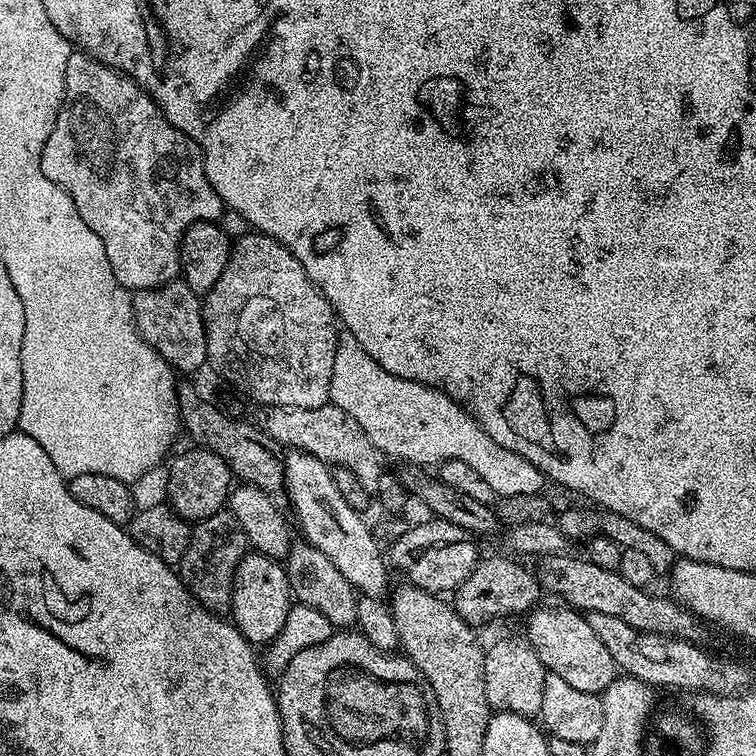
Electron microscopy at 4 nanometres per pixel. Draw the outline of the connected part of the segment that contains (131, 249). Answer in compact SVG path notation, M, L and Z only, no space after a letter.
M74 50L66 62L66 82L64 83L64 101L58 110L58 118L54 122L54 130L50 130L50 138L46 138L46 146L42 150L42 174L50 178L78 206L78 214L82 214L82 222L102 238L102 246L106 246L106 258L110 258L110 270L114 270L114 278L123 288L131 290L133 293L141 292L147 288L160 288L163 284L168 284L181 275L180 261L182 259L182 245L184 243L184 231L194 222L203 220L219 221L220 215L224 212L225 206L222 198L210 186L210 178L206 178L204 169L204 155L200 153L198 145L182 130L178 130L162 114L162 110L150 98L146 90L138 87L128 76L121 72L108 68L102 62L98 62L94 57L87 56L82 51Z

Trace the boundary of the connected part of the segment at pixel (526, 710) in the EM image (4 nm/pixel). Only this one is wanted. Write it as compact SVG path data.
M504 636L487 645L484 653L486 698L489 709L496 712L513 712L519 716L536 718L544 705L546 669L532 648L532 641L520 636Z

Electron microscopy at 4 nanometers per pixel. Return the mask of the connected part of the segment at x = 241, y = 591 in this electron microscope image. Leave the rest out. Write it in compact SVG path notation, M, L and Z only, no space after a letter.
M255 550L236 567L236 577L232 587L232 611L230 619L249 644L267 646L286 626L286 614L292 609L294 597L288 585L288 574L283 563L271 560Z

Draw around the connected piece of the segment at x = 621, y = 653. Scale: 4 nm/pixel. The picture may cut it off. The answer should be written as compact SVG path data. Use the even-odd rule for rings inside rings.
M585 612L584 617L586 622L590 622L591 628L594 629L594 634L598 634L598 639L601 640L602 646L606 646L606 650L610 650L610 658L614 658L617 669L623 675L632 676L635 680L652 685L653 689L685 688L688 692L696 692L695 694L735 696L751 685L748 684L752 680L750 669L739 664L736 660L731 660L728 656L715 656L714 653L707 652L706 649L700 648L704 646L699 643L691 640L679 640L673 636L663 636L653 632L643 632L634 626L630 626L630 622L622 622L622 618L614 618L611 614Z

